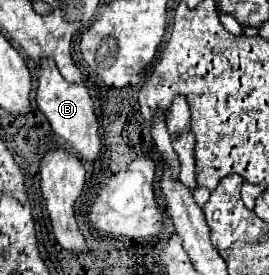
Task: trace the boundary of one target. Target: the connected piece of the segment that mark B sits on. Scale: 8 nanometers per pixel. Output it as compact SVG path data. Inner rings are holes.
M43 61L41 65L41 75L39 75L39 89L37 89L37 105L41 113L47 117L53 133L61 137L67 145L71 145L81 159L85 161L95 161L101 153L101 135L99 135L99 125L97 117L93 111L93 101L85 85L77 83L67 83L61 73L57 71L53 61Z

